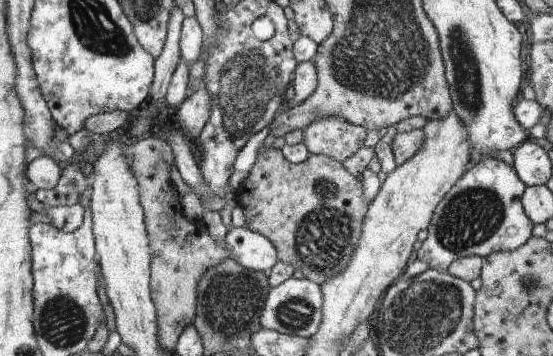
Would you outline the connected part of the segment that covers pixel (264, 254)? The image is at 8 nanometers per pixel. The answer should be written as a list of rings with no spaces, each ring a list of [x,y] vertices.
[[[231,227],[225,241],[233,259],[248,270],[266,273],[279,261],[272,242],[248,227]]]

